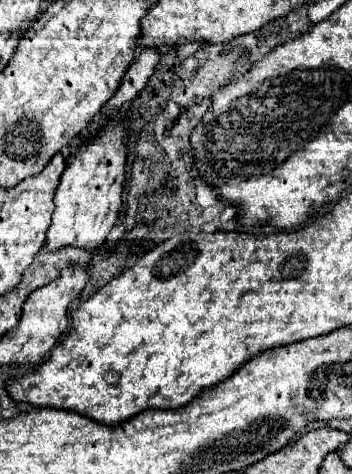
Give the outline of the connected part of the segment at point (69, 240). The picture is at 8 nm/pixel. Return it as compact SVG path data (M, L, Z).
M120 119L102 129L102 137L96 137L86 145L86 149L78 149L74 157L70 157L70 165L66 165L60 185L54 197L54 215L52 223L46 231L46 249L60 251L64 247L78 247L88 253L100 249L122 207L122 189L124 189L124 165L126 165L126 123Z

